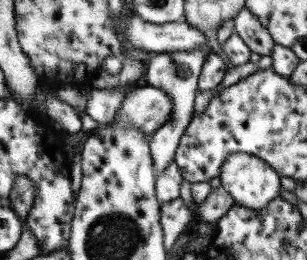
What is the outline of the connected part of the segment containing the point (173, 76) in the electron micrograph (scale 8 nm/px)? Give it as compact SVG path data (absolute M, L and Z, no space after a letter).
M202 47L198 51L190 52L165 52L156 54L148 63L146 71L147 86L154 86L163 89L174 102L174 111L170 119L151 137L151 152L155 158L155 169L157 177L164 175L170 167L171 161L175 159L182 136L187 132L187 127L195 117L194 99L198 95L200 74L203 73L204 62L213 51L211 47Z

